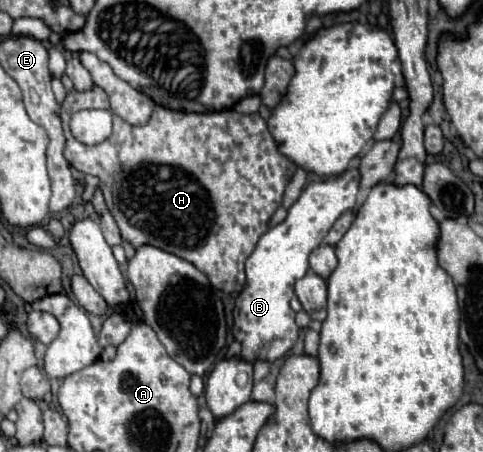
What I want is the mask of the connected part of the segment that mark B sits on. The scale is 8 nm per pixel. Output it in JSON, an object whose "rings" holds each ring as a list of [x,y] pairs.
{"rings":[[[351,165],[343,175],[335,179],[309,183],[297,203],[289,209],[287,219],[279,225],[269,227],[267,233],[259,239],[255,251],[245,263],[247,287],[237,297],[233,309],[233,335],[243,345],[241,357],[245,361],[265,359],[267,363],[273,363],[275,359],[283,357],[297,341],[299,327],[295,325],[295,311],[289,307],[293,285],[307,273],[309,253],[321,245],[333,223],[345,211],[353,211],[357,207],[359,179],[361,175],[357,165]]]}

